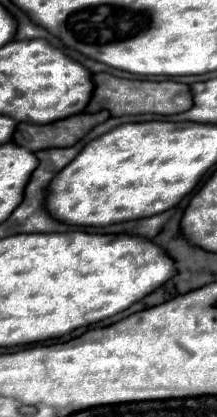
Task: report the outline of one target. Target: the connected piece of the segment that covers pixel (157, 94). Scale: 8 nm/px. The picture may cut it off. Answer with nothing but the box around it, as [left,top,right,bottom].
[91,72,193,116]

